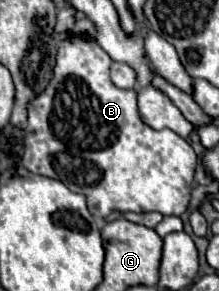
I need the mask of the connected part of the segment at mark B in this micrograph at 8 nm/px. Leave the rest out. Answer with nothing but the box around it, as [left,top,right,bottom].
[21,34,197,218]

